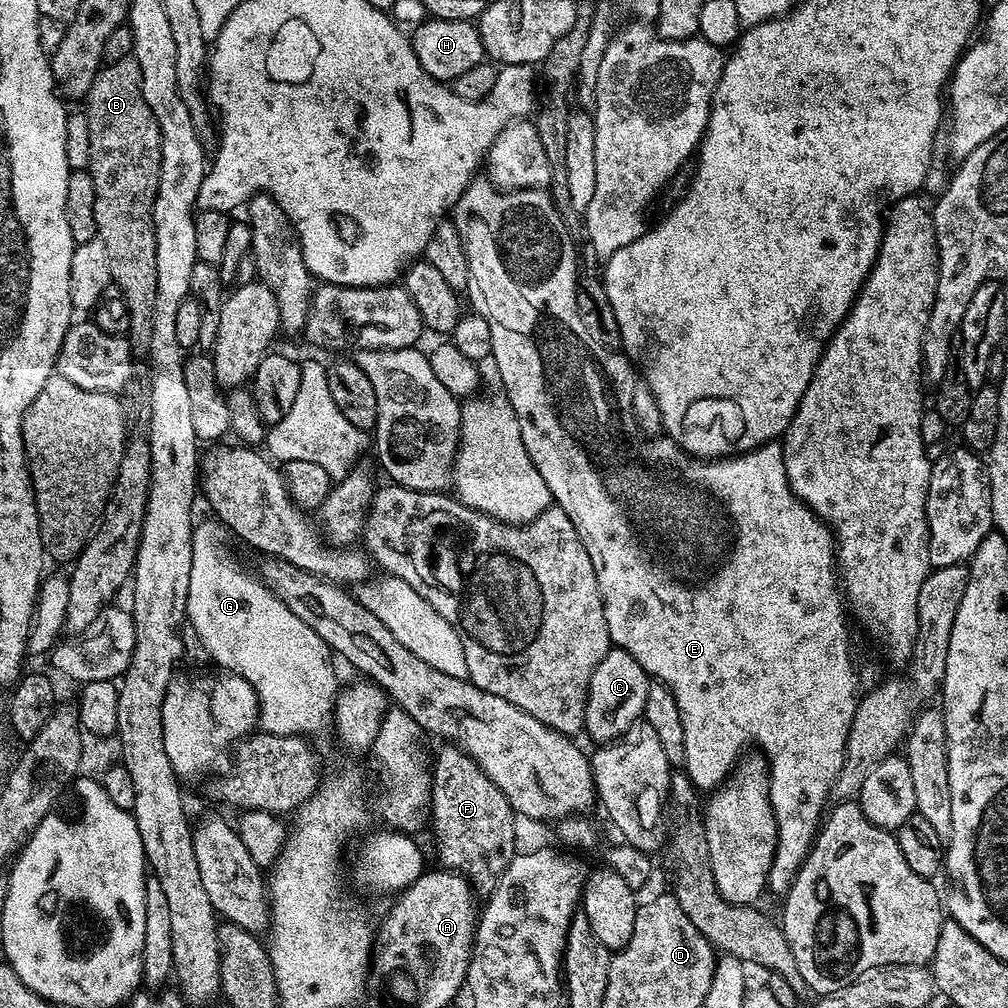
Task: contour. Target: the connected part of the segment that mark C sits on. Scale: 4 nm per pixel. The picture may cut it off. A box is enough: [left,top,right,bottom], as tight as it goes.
[583,646,650,746]

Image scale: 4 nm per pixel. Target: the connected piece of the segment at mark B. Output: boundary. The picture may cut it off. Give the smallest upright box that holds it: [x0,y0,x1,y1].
[86,55,162,353]

